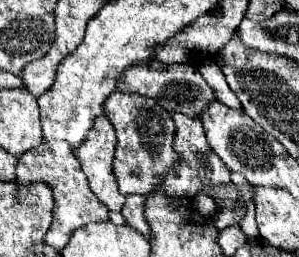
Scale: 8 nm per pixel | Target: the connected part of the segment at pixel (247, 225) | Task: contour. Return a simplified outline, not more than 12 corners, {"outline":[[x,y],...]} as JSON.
{"outline":[[248,199],[240,227],[248,239],[259,237],[255,204]]}

